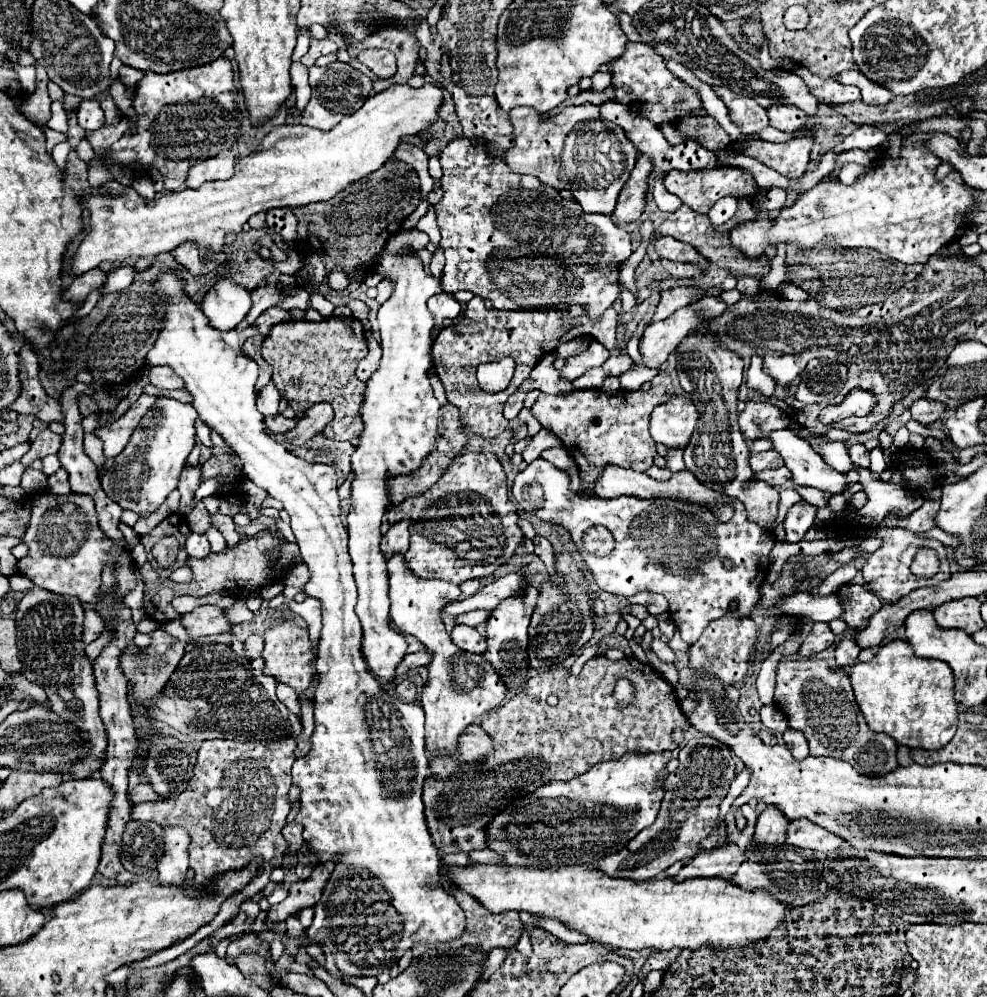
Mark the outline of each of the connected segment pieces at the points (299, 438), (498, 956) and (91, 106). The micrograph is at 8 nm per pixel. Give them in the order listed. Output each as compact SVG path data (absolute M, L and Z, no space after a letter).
M318 403L312 405L304 417L296 423L296 427L292 431L286 433L286 441L292 443L294 447L302 447L306 445L308 439L312 439L314 435L322 433L322 429L334 419L334 409L330 403Z
M496 948L490 952L486 963L486 969L482 975L483 981L488 979L488 977L490 977L490 975L492 975L492 973L494 973L494 971L500 967L506 955L506 950L502 948Z
M86 99L78 107L78 123L84 131L94 131L104 125L104 113L100 109L100 103L94 99Z

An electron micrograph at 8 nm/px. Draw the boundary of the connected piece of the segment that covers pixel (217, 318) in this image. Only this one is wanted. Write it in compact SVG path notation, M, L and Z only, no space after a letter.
M218 279L202 301L202 313L218 331L236 329L250 309L250 293L230 279Z

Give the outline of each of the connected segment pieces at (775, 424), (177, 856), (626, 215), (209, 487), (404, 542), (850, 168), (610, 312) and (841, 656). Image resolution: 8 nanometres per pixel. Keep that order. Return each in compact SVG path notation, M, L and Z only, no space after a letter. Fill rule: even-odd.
M746 401L746 409L740 413L740 431L746 435L746 439L756 441L764 439L768 433L778 429L788 429L790 419L770 403L756 403Z
M164 825L164 857L158 865L158 883L182 885L188 869L188 845L190 833L182 827Z
M638 155L636 167L632 169L630 179L622 187L622 193L618 195L616 209L612 213L612 219L618 225L630 225L640 219L646 207L646 191L648 191L648 177L652 173L652 161L646 155Z
M210 479L210 481L202 481L202 485L200 485L200 487L198 487L198 491L194 493L194 503L200 503L204 497L212 495L216 487L218 487L218 481L216 481L216 479Z
M400 521L388 529L388 533L382 537L380 551L386 555L386 559L394 555L402 555L408 551L408 537L410 537L410 521Z
M848 163L848 165L840 167L840 171L838 171L838 179L840 179L842 183L850 185L850 181L856 181L856 177L858 177L864 169L866 169L864 165L858 165L858 163Z
M482 305L478 313L474 313L474 319L464 317L456 325L442 329L442 333L436 337L434 347L432 347L434 371L446 389L448 401L460 409L460 423L468 427L472 433L478 433L482 437L496 437L508 429L508 421L502 415L502 407L506 399L530 375L530 371L542 359L542 355L552 353L560 343L568 339L576 339L580 335L600 341L610 351L610 357L602 368L613 377L620 377L628 371L634 361L626 353L620 353L618 341L616 341L616 327L618 327L618 313L614 311L614 307L606 309L606 313L598 321L590 321L586 315L572 317L568 311L554 311L554 309L550 311L496 311L496 317L494 317ZM504 357L512 357L516 361L514 377L508 389L496 395L488 395L480 389L476 381L476 367L480 363L500 361Z
M850 629L850 631L842 637L842 641L836 645L835 659L840 669L844 669L846 665L850 665L852 661L857 660L860 647L858 647L858 643L856 643L856 633L858 633L856 629Z

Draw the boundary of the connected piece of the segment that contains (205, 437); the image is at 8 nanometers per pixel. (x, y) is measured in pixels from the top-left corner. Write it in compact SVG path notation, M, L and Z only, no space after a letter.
M196 419L196 435L198 435L198 439L200 439L200 443L202 445L206 445L206 447L212 447L212 439L210 439L210 427L202 421L202 419Z

